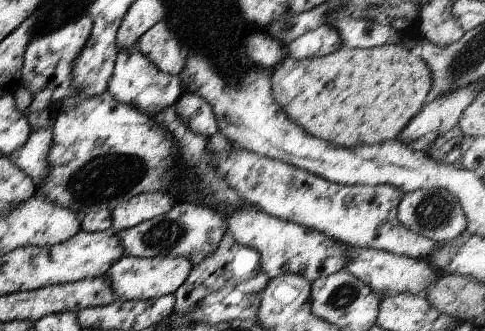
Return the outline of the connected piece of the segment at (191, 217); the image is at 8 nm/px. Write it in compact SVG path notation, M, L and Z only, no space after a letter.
M182 202L176 203L163 216L149 219L128 229L119 230L117 234L121 239L126 256L139 258L168 255L184 256L194 267L217 251L226 232L227 223L222 216L219 216L218 212L208 207Z

